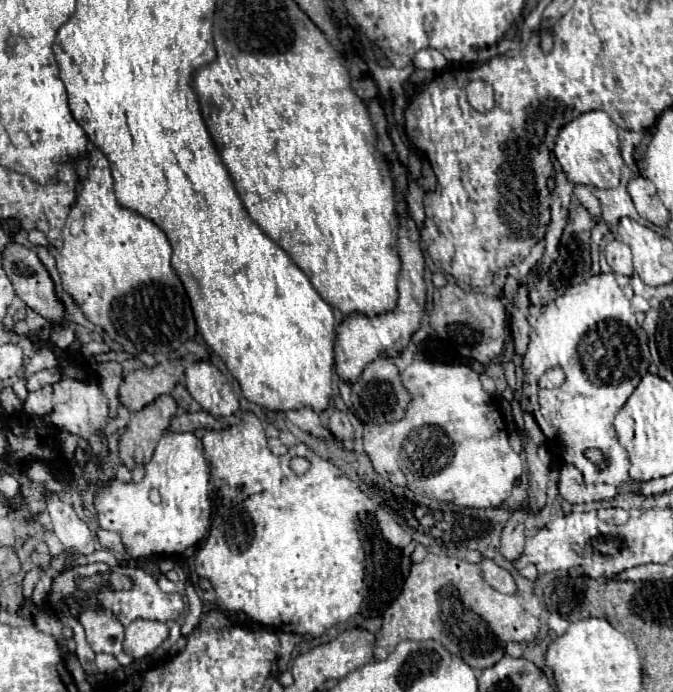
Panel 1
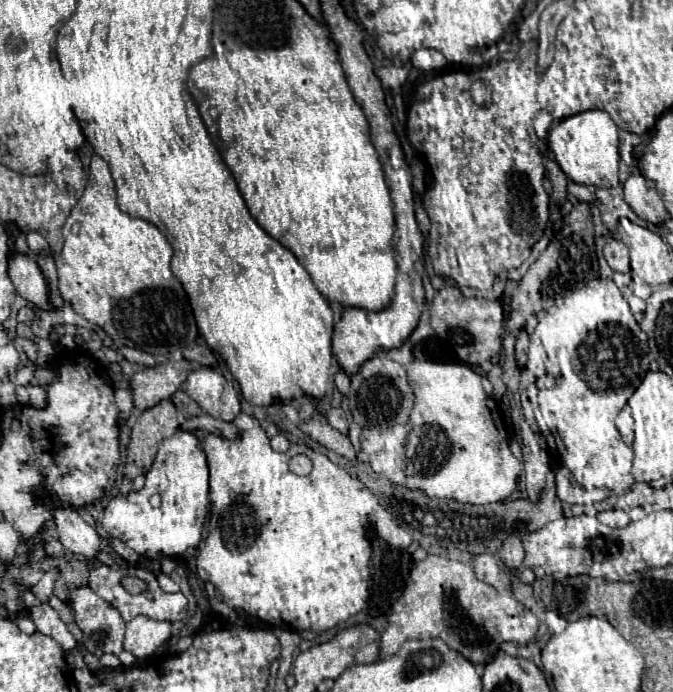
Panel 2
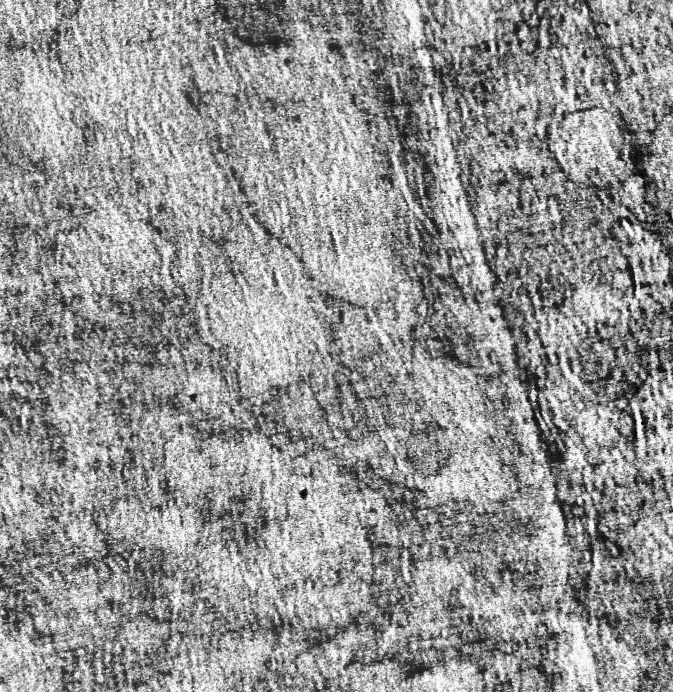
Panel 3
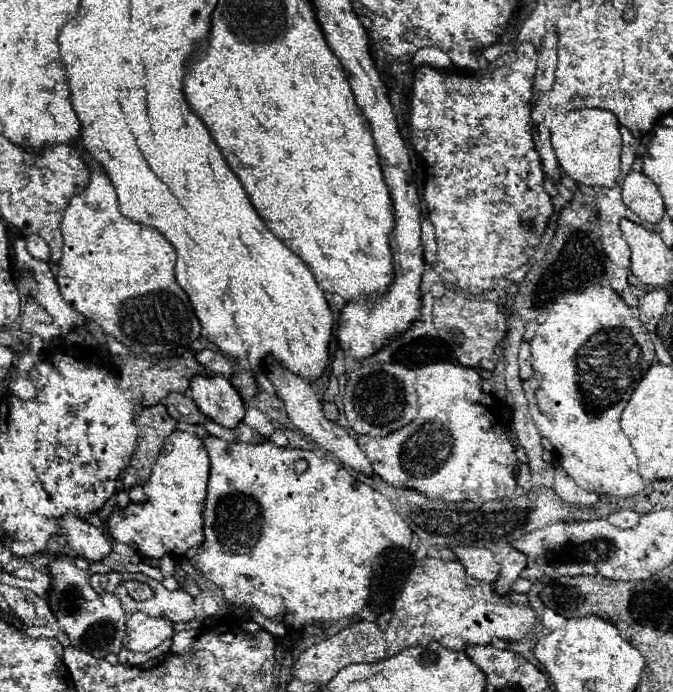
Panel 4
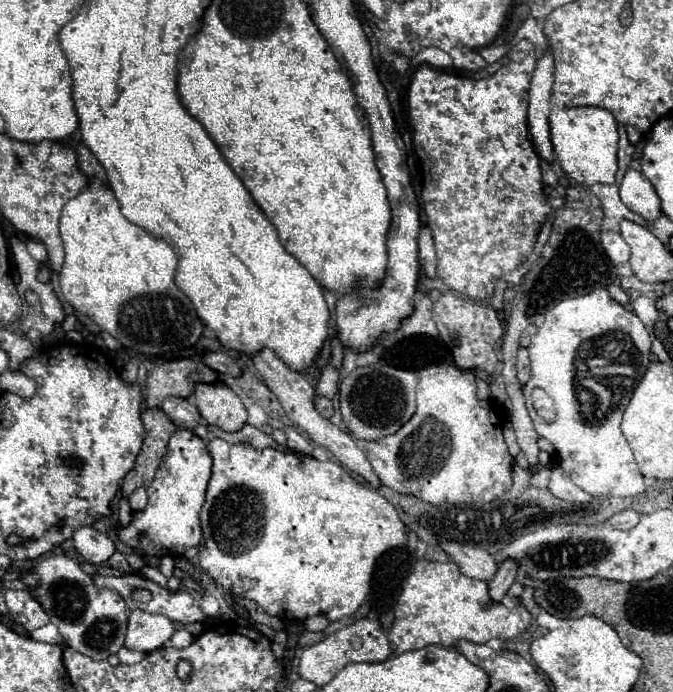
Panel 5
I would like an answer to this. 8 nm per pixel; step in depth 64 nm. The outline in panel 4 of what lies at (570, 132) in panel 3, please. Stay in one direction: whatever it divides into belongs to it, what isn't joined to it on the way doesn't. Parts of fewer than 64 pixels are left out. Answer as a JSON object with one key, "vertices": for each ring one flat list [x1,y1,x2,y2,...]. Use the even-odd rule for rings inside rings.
{"vertices":[[580,108,566,110,550,116,552,130,552,146,558,158,560,168,578,184,586,186,614,186,620,174,620,150,622,136,618,128,618,120,610,110,604,108]]}

